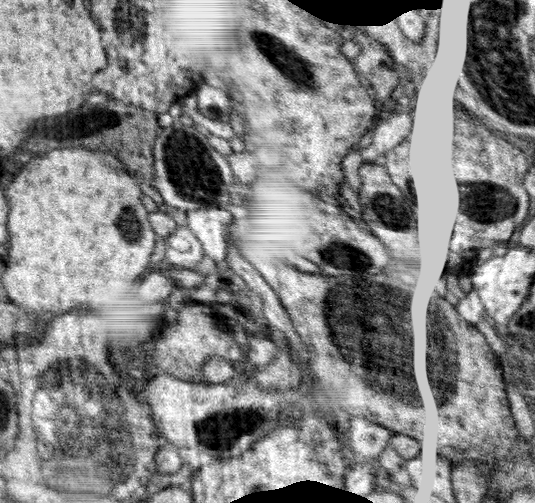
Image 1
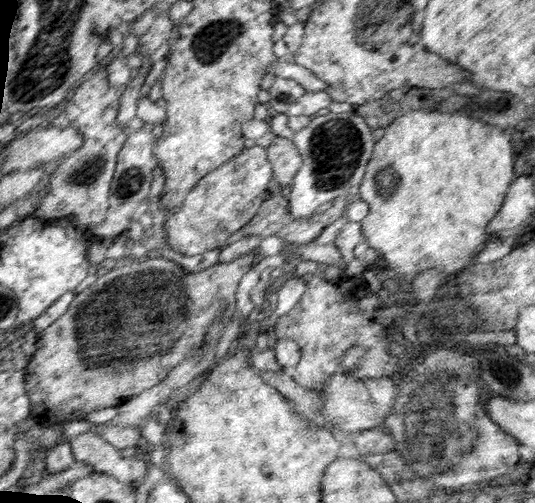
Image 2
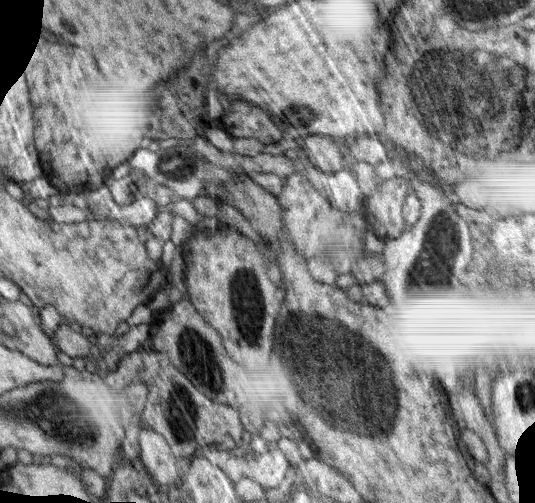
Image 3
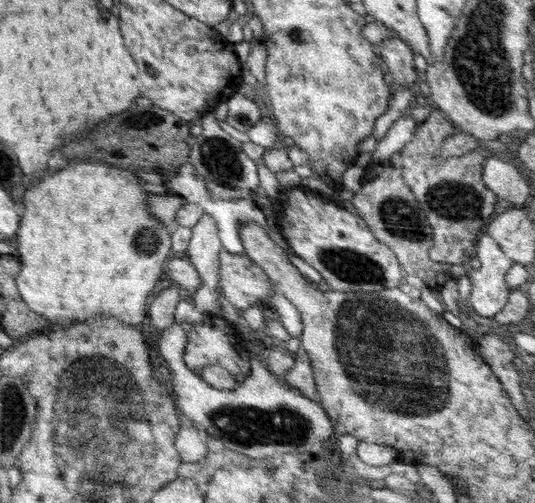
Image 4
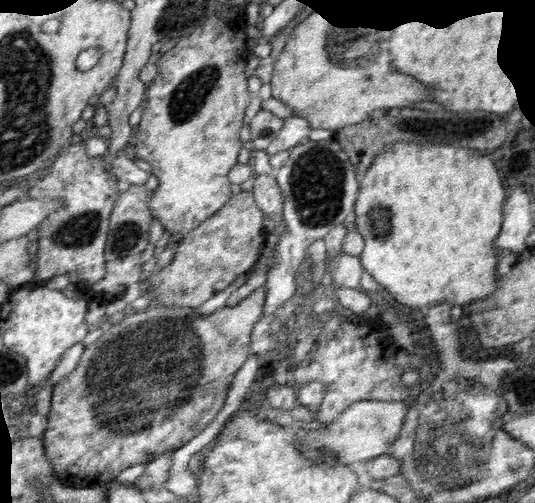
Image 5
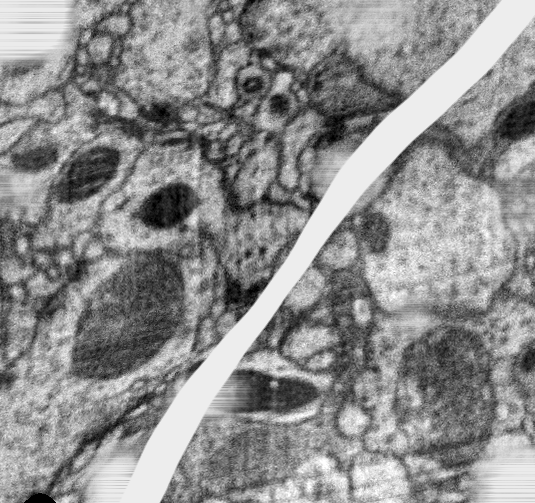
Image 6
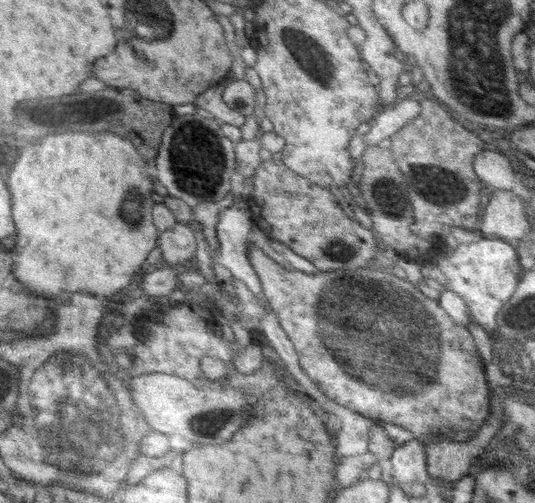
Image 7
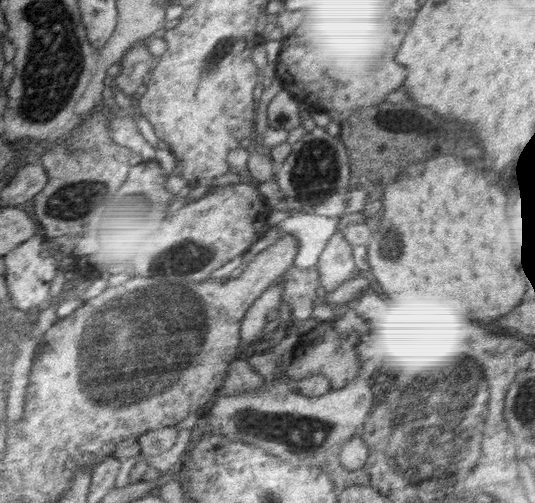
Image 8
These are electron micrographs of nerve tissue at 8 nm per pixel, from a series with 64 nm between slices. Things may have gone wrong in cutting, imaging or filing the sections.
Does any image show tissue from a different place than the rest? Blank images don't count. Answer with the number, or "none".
none

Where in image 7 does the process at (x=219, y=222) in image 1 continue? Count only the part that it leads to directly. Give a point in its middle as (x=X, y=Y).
(x=207, y=216)

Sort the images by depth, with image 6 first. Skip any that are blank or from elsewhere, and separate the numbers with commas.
6, 3, 4, 8, 1, 7, 5, 2

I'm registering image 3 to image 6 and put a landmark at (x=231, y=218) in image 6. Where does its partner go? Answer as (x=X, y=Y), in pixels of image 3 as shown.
(x=278, y=236)

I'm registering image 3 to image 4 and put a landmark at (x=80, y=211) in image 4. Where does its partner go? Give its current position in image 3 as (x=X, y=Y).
(x=257, y=64)

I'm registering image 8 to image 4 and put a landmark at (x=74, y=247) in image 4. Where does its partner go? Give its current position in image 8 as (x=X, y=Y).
(x=462, y=254)

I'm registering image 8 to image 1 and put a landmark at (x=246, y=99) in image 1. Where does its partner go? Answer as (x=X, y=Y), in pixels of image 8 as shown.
(x=249, y=103)

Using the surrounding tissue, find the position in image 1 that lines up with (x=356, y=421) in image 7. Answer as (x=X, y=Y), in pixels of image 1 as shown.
(x=368, y=426)

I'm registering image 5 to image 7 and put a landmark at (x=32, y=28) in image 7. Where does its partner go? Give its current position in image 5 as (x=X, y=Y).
(x=468, y=43)

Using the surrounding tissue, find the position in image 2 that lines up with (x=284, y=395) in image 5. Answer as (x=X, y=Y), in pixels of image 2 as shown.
(x=264, y=354)

